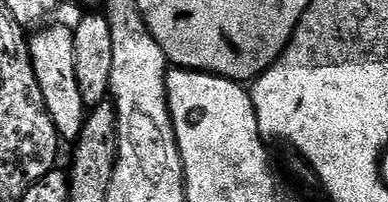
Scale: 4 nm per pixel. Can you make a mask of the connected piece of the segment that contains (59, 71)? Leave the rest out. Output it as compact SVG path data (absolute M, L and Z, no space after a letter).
M43 25L31 33L34 35L29 35L30 63L36 72L36 84L40 84L40 96L44 96L44 108L48 108L48 116L52 116L59 139L73 144L78 141L88 113L88 108L80 100L80 87L76 85L74 31L69 25L50 25Z

